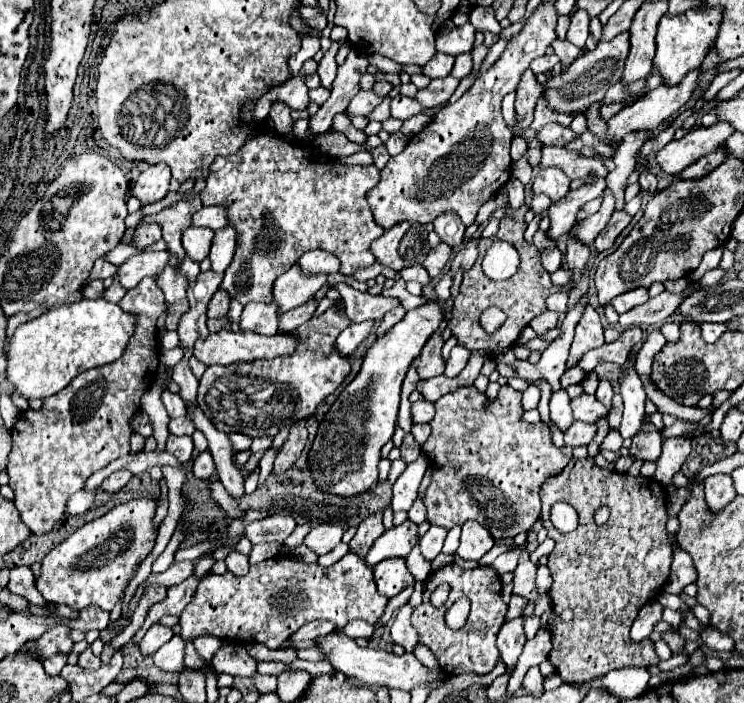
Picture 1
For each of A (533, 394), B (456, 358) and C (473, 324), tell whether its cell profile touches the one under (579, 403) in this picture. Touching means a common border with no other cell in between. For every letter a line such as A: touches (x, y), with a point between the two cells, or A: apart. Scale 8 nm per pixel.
A: apart
B: apart
C: apart

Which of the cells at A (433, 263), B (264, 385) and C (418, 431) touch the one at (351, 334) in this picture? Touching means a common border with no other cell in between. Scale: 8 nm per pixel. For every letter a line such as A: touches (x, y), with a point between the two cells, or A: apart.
A: apart
B: touches (335, 341)
C: apart

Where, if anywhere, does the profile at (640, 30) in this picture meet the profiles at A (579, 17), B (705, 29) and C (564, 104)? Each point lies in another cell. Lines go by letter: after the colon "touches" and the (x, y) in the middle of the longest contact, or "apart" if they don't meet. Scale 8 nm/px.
A: apart
B: touches (655, 42)
C: touches (626, 56)

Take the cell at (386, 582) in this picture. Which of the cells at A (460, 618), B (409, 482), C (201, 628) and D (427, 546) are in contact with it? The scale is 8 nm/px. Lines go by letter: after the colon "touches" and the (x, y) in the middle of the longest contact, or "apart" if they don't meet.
A: apart
B: apart
C: touches (376, 586)
D: apart

